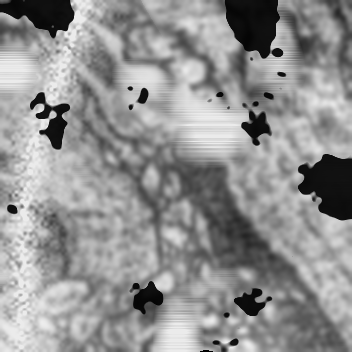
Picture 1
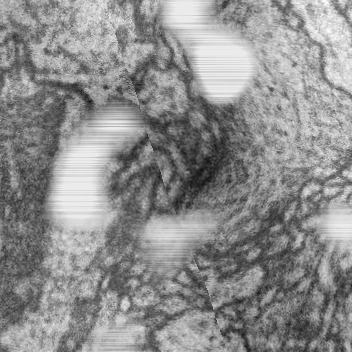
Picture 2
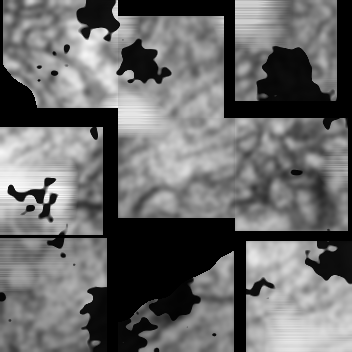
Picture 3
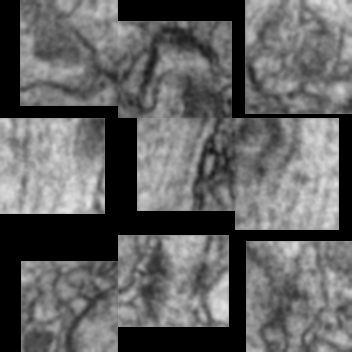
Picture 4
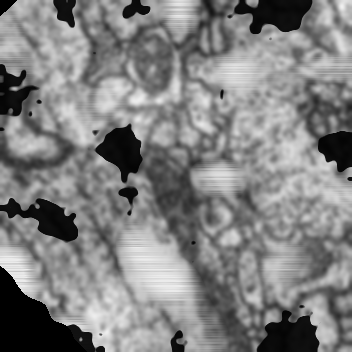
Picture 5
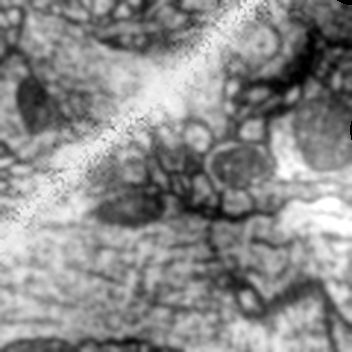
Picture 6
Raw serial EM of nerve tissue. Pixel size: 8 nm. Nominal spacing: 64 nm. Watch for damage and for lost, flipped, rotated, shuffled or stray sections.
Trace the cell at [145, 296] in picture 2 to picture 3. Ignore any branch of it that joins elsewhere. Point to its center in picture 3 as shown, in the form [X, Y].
[36, 40]

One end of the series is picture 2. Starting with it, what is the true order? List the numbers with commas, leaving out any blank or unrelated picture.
2, 1, 5, 6, 4, 3

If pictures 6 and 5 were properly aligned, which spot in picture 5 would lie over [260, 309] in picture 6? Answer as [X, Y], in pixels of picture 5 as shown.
[15, 136]

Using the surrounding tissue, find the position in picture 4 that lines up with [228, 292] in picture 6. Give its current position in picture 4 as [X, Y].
[263, 151]

